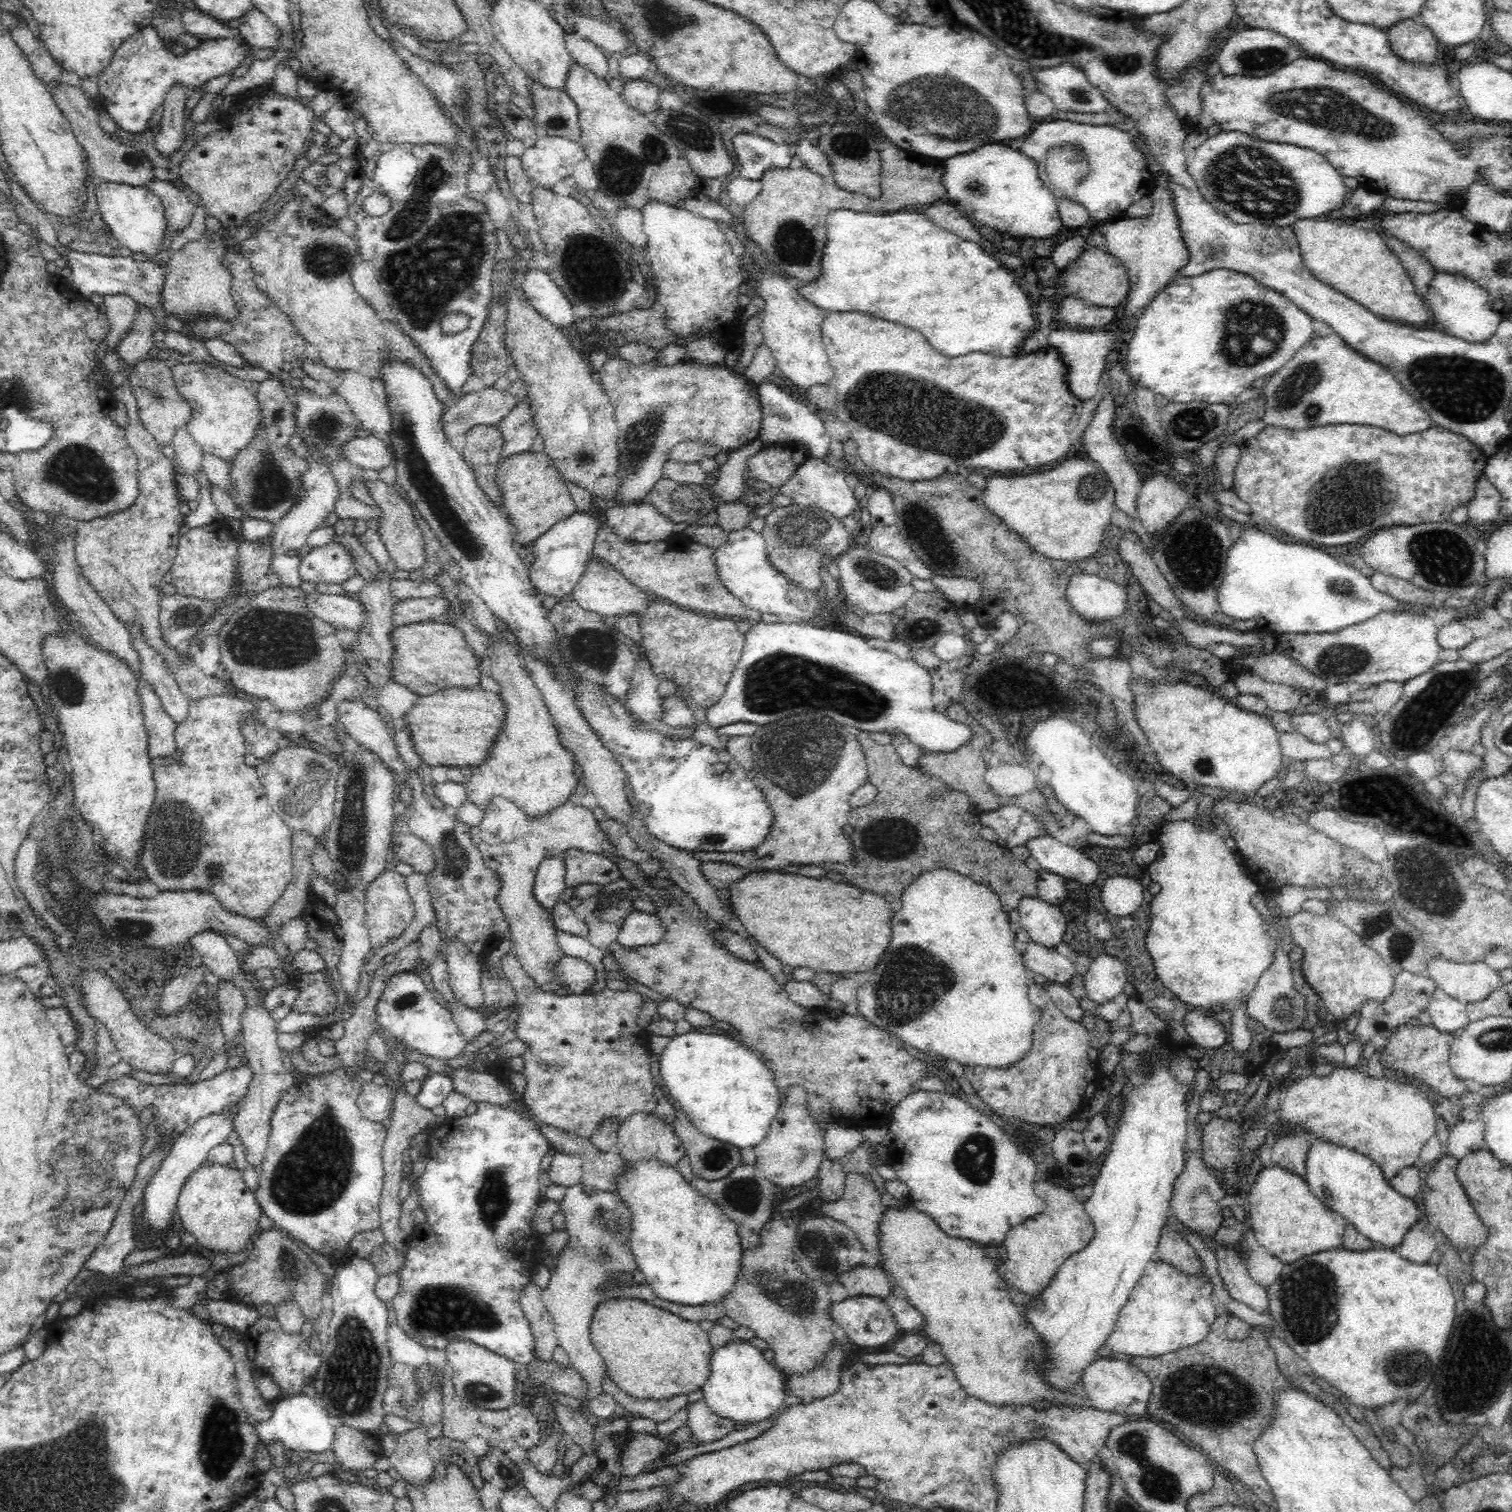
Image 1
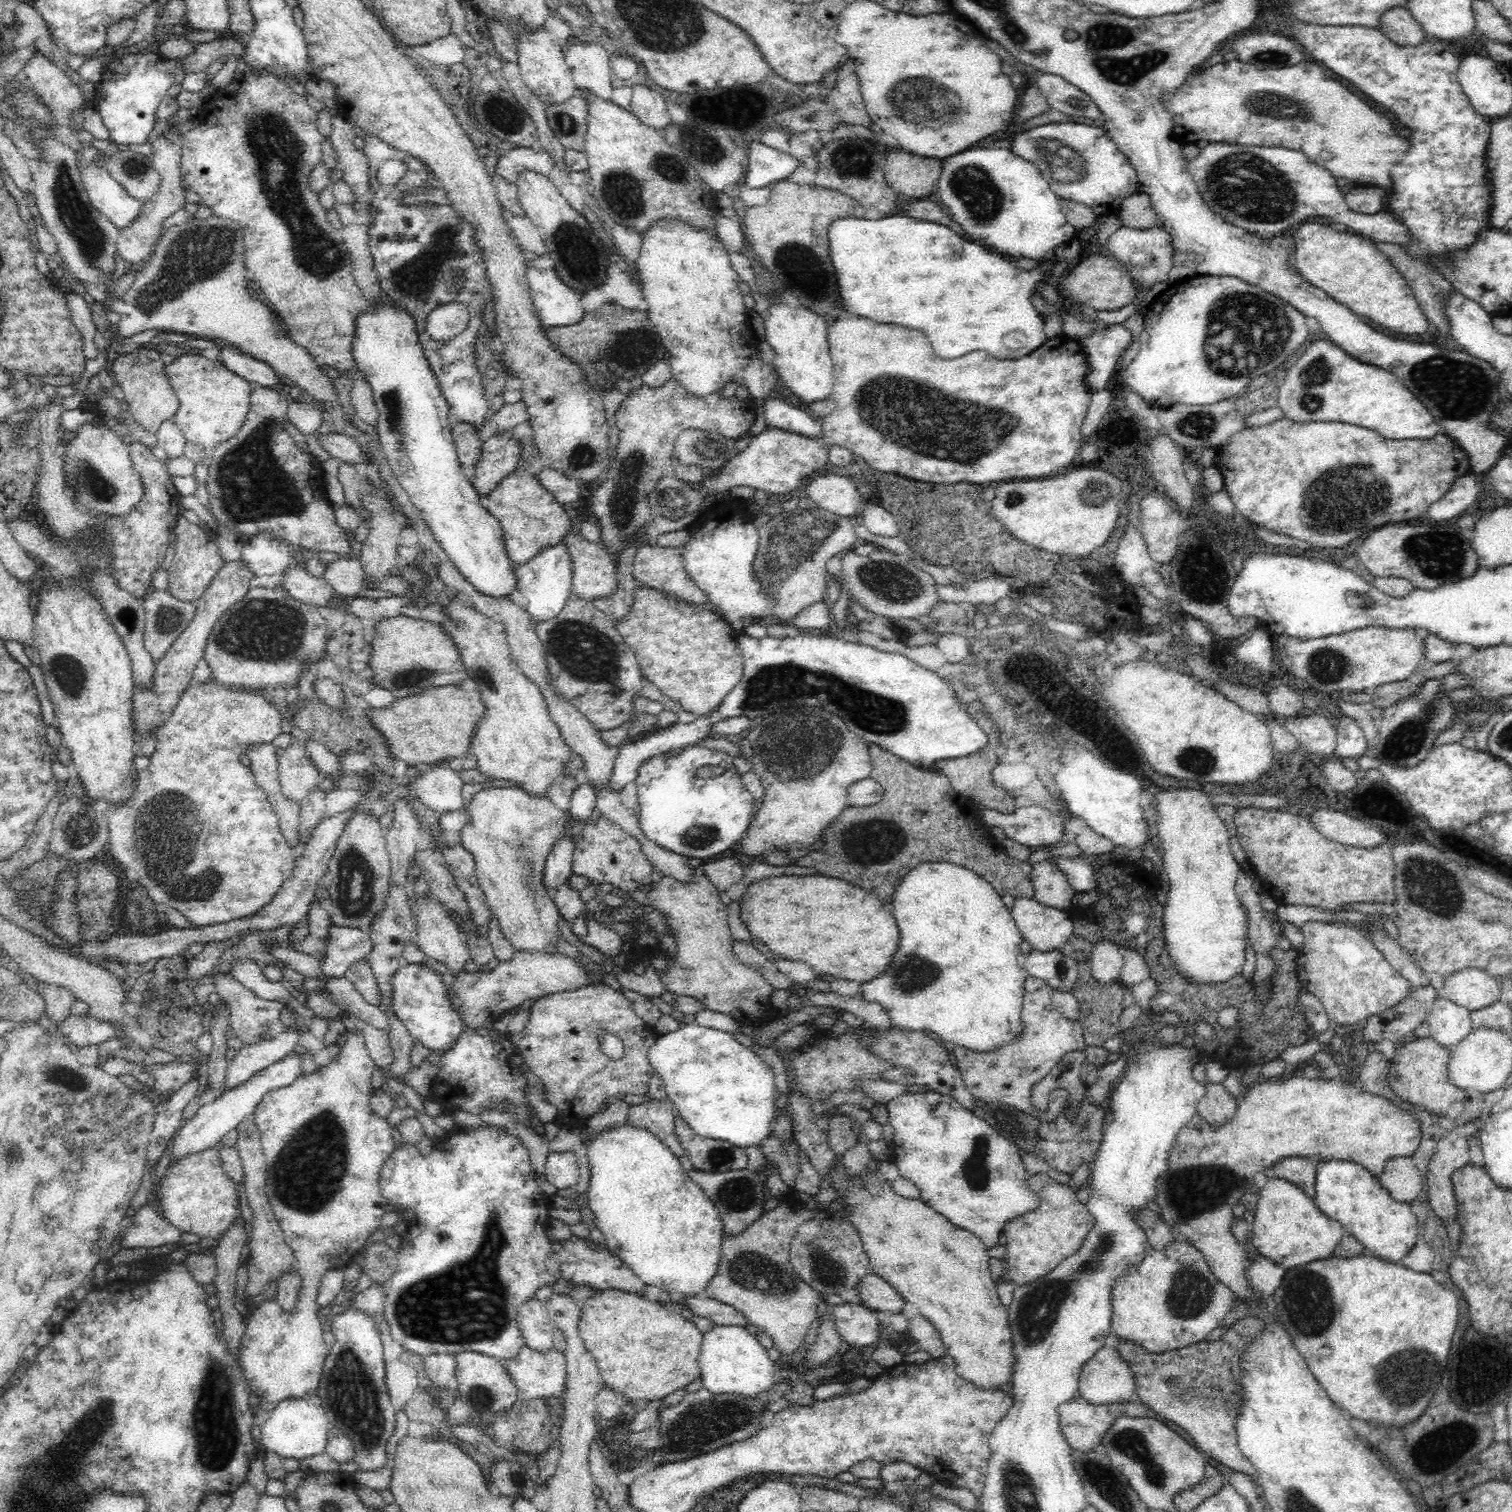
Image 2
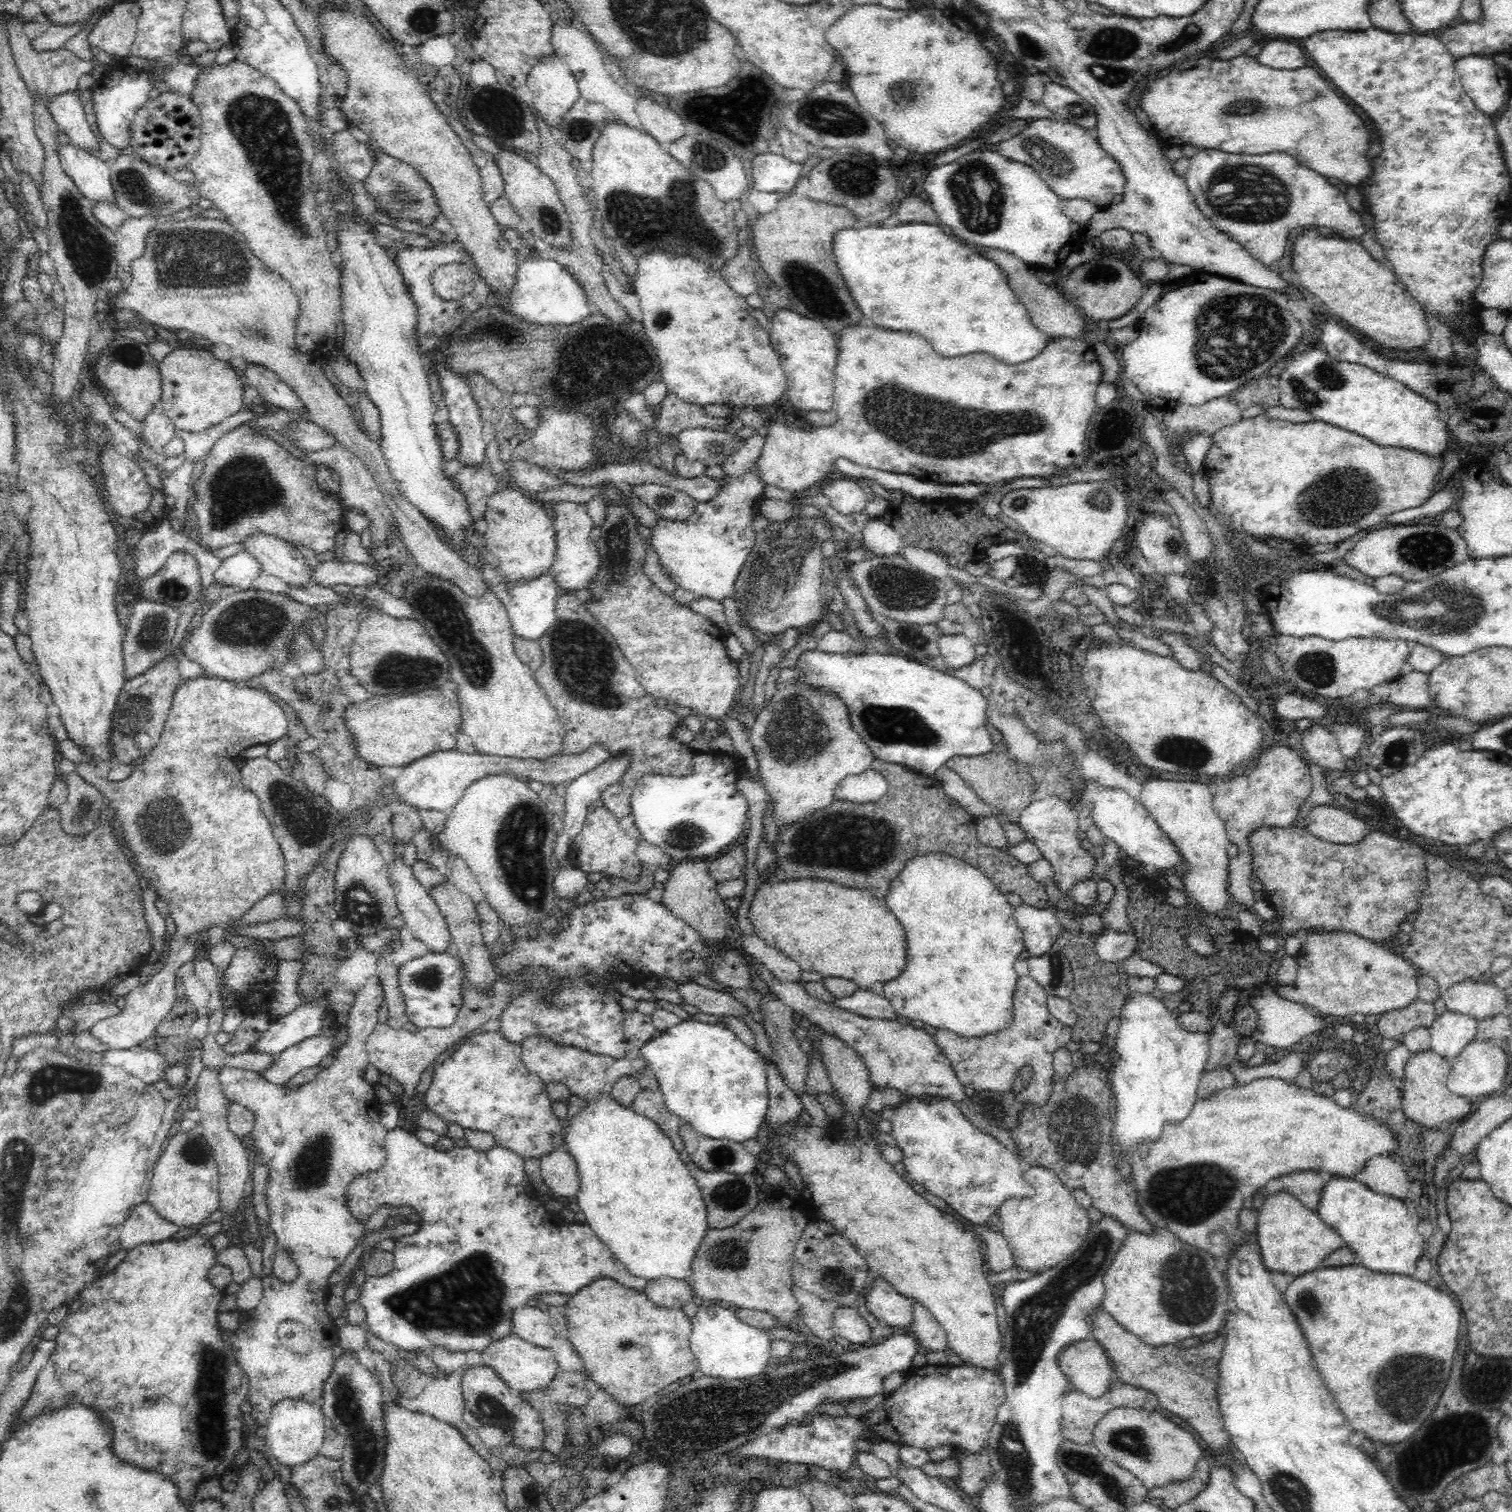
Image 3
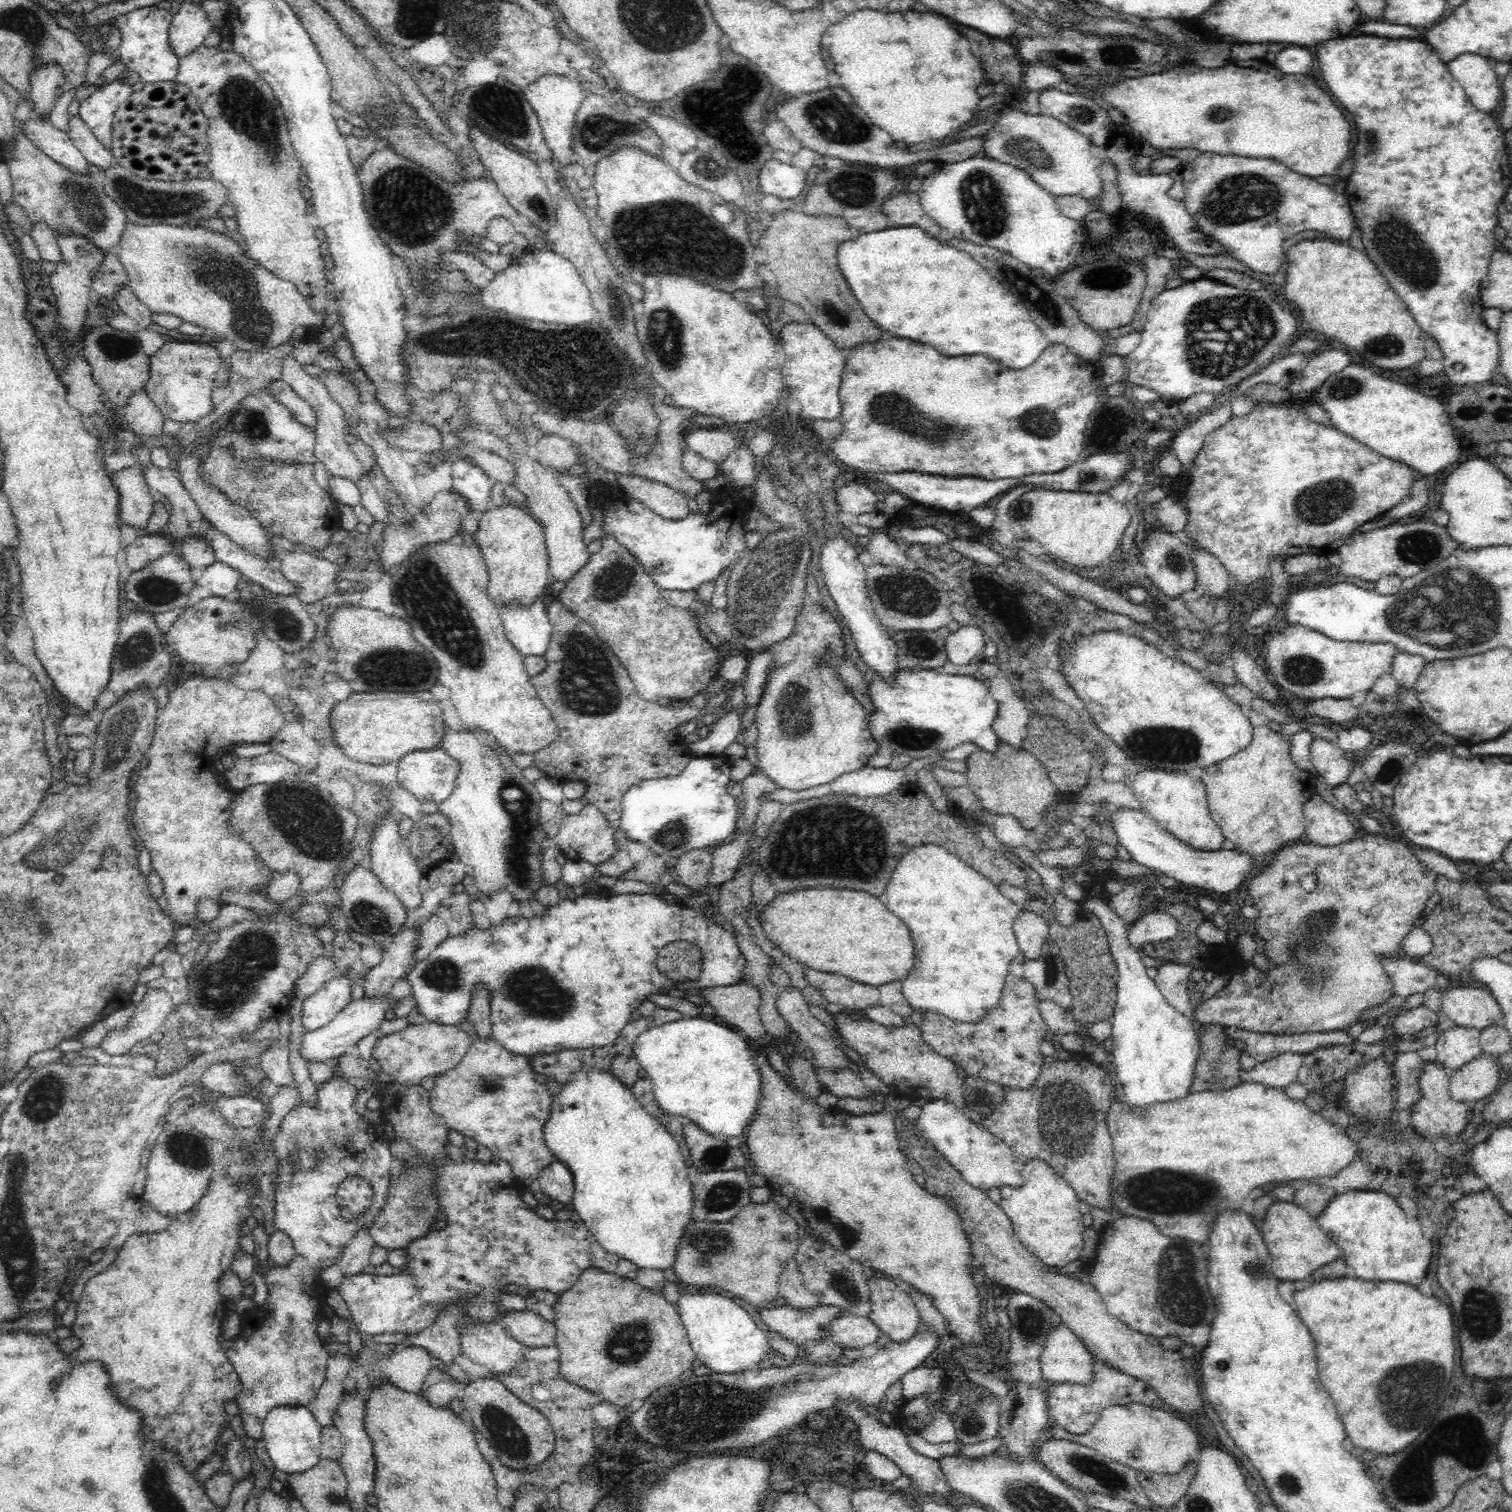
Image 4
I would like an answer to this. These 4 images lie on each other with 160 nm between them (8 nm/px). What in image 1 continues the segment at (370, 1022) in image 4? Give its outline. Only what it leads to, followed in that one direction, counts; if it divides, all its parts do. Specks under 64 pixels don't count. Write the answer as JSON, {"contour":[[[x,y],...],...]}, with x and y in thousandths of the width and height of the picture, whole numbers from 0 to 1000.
{"contour":[[[146,736],[133,739],[118,752],[110,765],[106,769],[106,772],[101,778],[99,782],[94,787],[94,792],[93,792],[95,798],[94,808],[95,808],[95,815],[97,817],[103,817],[105,815],[107,816],[108,813],[112,814],[114,809],[114,804],[115,804],[115,802],[117,802],[117,794],[120,785],[126,779],[125,778],[129,776],[132,771],[136,769],[140,759],[148,756],[153,747],[153,737]]]}

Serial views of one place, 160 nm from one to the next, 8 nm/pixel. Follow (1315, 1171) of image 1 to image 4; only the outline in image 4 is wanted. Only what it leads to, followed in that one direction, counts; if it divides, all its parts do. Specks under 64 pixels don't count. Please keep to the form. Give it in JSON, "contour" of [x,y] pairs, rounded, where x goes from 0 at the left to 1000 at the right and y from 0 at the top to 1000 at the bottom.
{"contour":[[[890,787],[880,792],[870,806],[887,825],[888,832],[897,845],[930,848],[937,851],[941,847],[950,821],[940,817],[938,805],[931,804],[923,792],[909,787]]]}

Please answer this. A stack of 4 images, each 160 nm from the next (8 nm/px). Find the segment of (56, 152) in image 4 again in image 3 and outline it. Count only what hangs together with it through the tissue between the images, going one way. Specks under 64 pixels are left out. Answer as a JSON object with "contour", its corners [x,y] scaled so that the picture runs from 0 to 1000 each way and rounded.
{"contour":[[[40,96],[38,99],[42,112],[48,118],[53,127],[61,134],[76,134],[71,107],[60,103],[50,96]]]}

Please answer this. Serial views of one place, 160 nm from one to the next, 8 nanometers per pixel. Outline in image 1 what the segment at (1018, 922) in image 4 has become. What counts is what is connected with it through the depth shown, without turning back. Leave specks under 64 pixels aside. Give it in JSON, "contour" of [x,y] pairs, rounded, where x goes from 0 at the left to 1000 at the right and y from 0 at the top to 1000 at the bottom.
{"contour":[[[680,593],[676,595],[673,603],[675,615],[679,616],[683,622],[693,627],[698,626],[703,623],[705,607],[700,599],[687,593]]]}

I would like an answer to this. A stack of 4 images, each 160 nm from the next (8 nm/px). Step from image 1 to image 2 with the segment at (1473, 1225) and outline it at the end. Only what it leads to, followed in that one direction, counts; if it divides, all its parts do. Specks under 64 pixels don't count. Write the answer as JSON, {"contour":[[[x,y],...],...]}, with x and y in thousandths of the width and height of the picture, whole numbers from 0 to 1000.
{"contour":[[[981,736],[977,743],[970,743],[957,749],[951,755],[950,762],[947,764],[946,770],[944,771],[944,777],[942,778],[944,786],[944,794],[948,804],[951,805],[952,810],[956,812],[960,808],[965,809],[965,807],[964,807],[964,794],[960,782],[960,776],[962,774],[972,769],[971,755],[970,755],[970,751],[971,750],[975,750],[976,747],[978,747],[981,745],[983,739],[983,737]]]}

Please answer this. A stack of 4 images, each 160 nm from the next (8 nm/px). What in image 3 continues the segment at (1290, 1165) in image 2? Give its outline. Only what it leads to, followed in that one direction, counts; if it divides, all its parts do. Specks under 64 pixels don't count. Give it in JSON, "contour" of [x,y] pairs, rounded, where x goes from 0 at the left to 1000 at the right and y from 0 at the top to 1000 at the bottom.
{"contour":[[[858,774],[848,778],[850,787],[860,793],[865,799],[870,801],[874,786],[882,778],[874,774]]]}

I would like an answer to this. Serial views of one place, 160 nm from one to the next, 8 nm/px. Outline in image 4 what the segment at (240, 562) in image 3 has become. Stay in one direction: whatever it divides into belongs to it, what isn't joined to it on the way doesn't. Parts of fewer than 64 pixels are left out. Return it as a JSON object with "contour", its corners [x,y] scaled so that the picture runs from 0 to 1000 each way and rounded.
{"contour":[[[142,372],[130,379],[129,386],[140,392],[142,394],[149,395],[155,392],[157,388],[163,383],[148,372]]]}

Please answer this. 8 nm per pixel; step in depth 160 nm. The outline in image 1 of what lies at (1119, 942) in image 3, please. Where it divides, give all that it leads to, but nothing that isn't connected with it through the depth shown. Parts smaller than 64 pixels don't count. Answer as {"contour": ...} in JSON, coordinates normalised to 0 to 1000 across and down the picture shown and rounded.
{"contour":[[[726,632],[718,644],[714,646],[717,651],[718,659],[728,665],[744,656],[745,651],[745,639],[735,632]]]}

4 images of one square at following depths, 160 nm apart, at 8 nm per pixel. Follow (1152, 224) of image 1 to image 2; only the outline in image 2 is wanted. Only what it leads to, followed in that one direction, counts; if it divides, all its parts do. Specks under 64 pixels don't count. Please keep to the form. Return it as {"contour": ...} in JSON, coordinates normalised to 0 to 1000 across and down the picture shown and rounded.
{"contour":[[[742,149],[734,155],[732,159],[732,164],[737,171],[745,176],[749,187],[757,192],[770,186],[776,176],[777,164],[774,162],[774,156],[769,151],[769,149],[761,149],[761,151],[755,152]]]}

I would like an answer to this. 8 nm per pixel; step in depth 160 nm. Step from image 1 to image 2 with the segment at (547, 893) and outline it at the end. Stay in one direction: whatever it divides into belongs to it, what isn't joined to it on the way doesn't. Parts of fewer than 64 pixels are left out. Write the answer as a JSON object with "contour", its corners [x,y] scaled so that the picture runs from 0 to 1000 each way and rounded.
{"contour":[[[373,554],[366,558],[358,577],[358,585],[364,591],[366,591],[378,579],[379,563],[380,557],[377,554]]]}

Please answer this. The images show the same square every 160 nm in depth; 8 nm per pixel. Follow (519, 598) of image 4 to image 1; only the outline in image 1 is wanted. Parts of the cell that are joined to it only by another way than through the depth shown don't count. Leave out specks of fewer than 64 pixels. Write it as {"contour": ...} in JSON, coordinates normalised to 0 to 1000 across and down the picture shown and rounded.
{"contour":[[[349,298],[334,302],[328,312],[328,319],[333,329],[333,339],[340,349],[341,360],[351,360],[368,345],[382,339],[382,335],[374,322],[374,317],[368,310],[361,298]]]}

